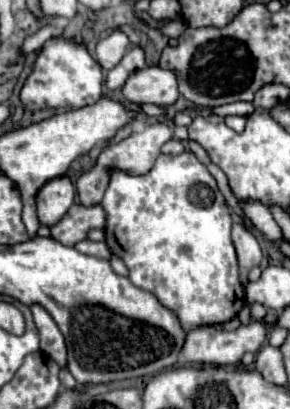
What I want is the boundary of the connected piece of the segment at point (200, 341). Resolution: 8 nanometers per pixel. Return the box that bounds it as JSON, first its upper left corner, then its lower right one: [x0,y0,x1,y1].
[182,320,266,364]

